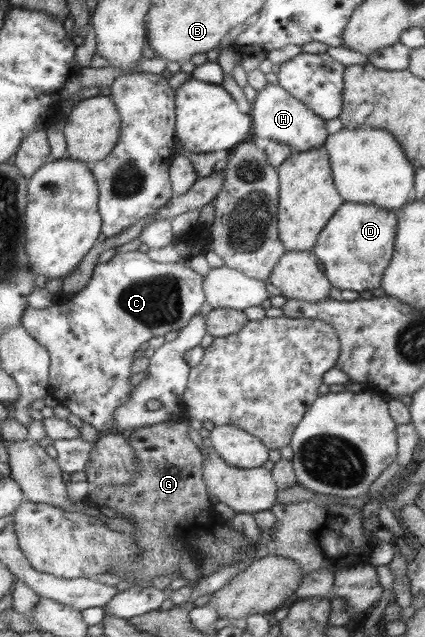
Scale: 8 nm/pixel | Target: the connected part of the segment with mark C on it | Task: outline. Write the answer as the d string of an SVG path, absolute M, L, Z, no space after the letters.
M128 251L123 253L117 253L109 261L98 264L91 274L91 278L87 283L87 286L73 295L73 298L64 296L59 299L58 302L51 303L48 307L43 309L36 309L27 307L27 310L21 316L20 324L22 328L28 332L28 334L36 341L39 345L42 345L48 350L50 355L50 372L49 372L49 393L48 395L53 397L60 406L67 407L71 413L76 414L83 420L88 422L95 428L99 434L105 434L109 432L118 432L113 424L113 413L119 407L122 406L130 398L129 386L131 385L130 379L133 375L131 372L131 365L137 354L140 352L140 346L145 342L148 342L155 337L163 337L168 332L181 331L185 329L185 326L189 324L189 320L192 319L195 314L200 314L201 306L205 304L206 296L203 292L203 281L204 276L195 272L186 266L185 263L179 262L168 262L160 263L155 262L149 258L148 253L141 251Z

